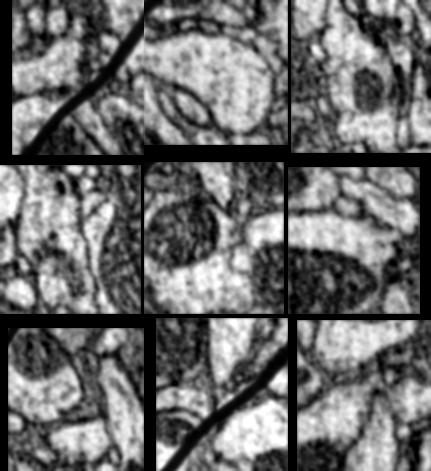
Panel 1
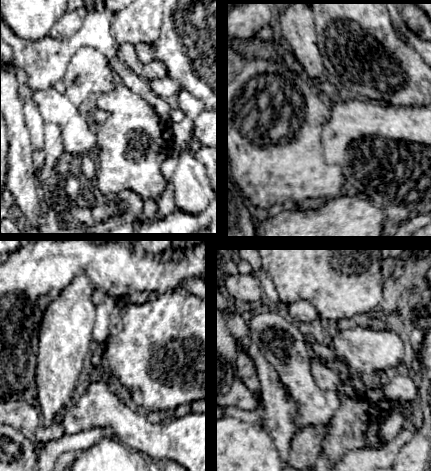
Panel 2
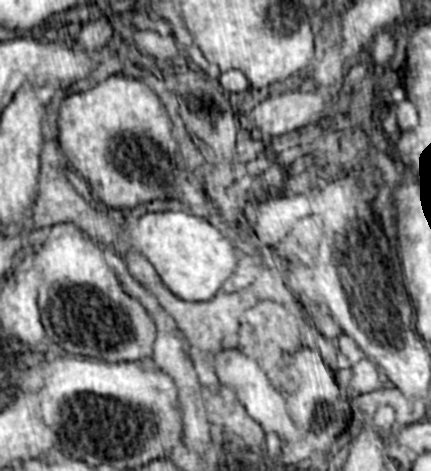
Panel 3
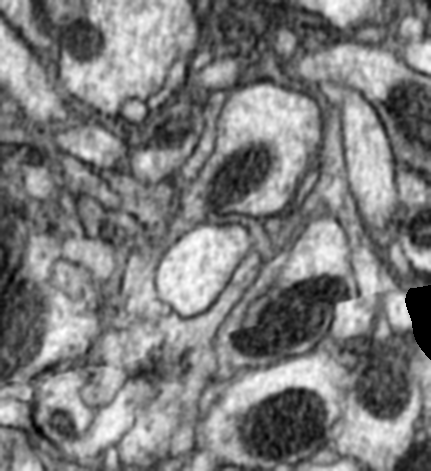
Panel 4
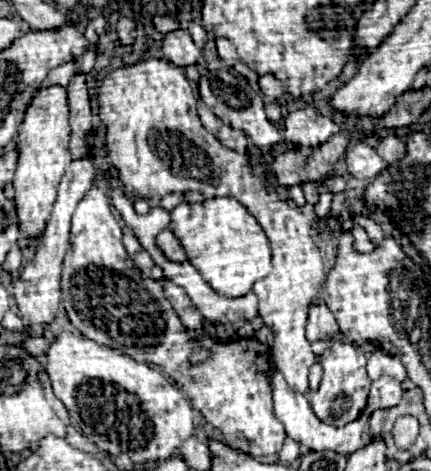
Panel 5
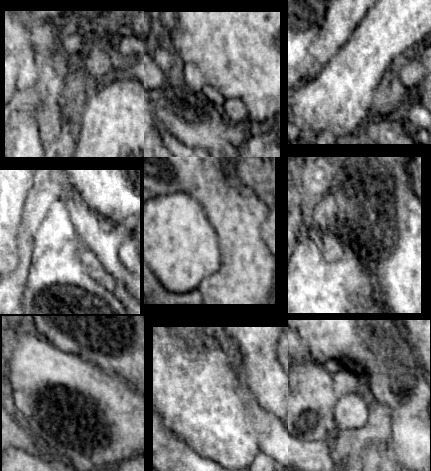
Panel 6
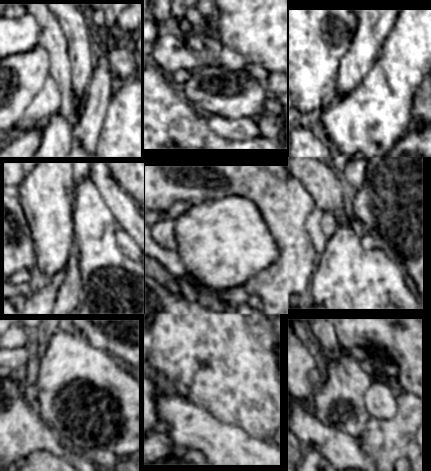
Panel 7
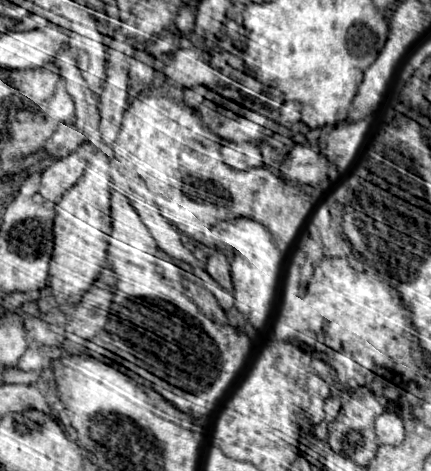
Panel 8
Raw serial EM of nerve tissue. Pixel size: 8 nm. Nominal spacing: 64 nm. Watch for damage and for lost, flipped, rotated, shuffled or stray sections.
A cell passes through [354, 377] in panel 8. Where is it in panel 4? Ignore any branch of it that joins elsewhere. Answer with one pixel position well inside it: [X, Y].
[112, 345]

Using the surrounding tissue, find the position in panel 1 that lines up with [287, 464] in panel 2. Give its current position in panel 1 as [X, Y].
[282, 81]

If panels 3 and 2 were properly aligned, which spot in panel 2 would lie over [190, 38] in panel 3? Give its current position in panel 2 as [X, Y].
[265, 276]

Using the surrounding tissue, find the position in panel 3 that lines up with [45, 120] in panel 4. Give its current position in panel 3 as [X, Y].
[321, 91]

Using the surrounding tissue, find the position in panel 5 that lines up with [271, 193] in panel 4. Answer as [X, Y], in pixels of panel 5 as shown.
[144, 172]

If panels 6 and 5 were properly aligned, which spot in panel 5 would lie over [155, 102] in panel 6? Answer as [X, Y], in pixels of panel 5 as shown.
[190, 79]

